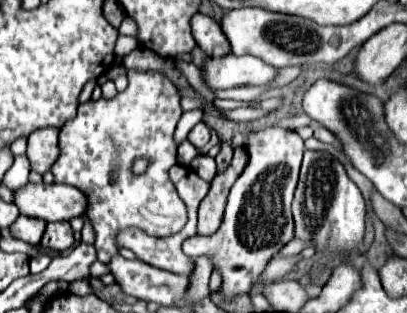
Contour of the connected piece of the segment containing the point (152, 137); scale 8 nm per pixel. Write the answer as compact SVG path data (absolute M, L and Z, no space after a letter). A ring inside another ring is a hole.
M129 69L127 77L129 77L129 87L123 93L117 93L113 99L101 97L99 101L87 101L79 105L75 119L65 123L65 127L59 133L61 155L51 169L57 183L73 185L89 197L87 217L91 219L91 225L97 235L95 239L97 259L103 263L109 263L115 255L119 255L121 247L117 245L117 233L121 233L121 229L137 227L143 233L149 233L151 237L165 237L177 233L187 221L185 203L179 199L167 175L169 169L177 163L175 161L177 147L173 145L173 131L183 113L179 105L179 93L175 85L161 71ZM135 157L151 159L149 169L139 177L131 173L131 163Z

